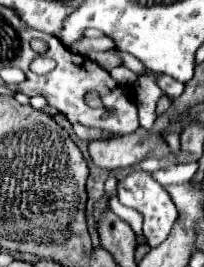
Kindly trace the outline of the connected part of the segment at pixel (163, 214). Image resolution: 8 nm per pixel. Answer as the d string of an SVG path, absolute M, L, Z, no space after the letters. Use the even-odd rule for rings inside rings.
M150 172L131 173L118 186L118 200L144 214L144 236L148 238L150 248L168 238L178 218L178 210L168 190L158 184Z

